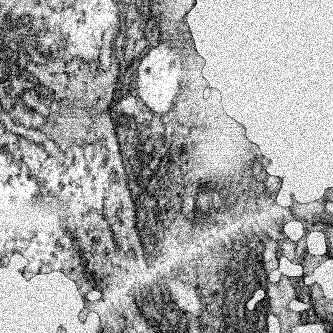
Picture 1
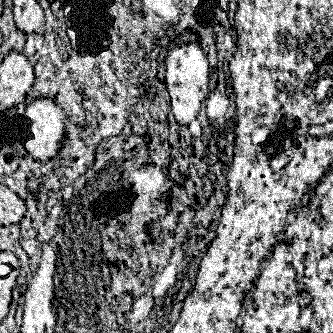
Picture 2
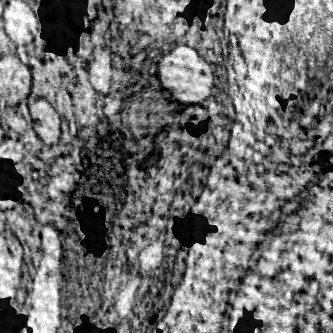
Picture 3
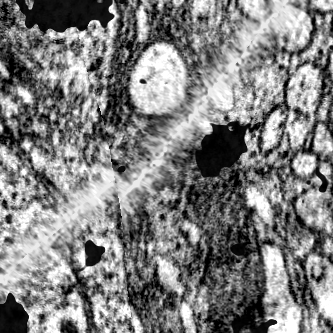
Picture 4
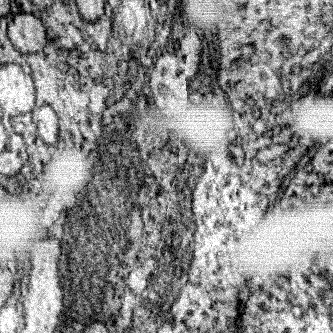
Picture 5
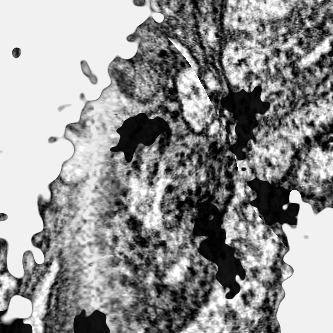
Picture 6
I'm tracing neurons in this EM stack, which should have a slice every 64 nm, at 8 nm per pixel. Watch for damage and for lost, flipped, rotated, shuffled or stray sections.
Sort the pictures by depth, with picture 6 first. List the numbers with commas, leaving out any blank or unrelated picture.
6, 2, 1, 3, 4, 5

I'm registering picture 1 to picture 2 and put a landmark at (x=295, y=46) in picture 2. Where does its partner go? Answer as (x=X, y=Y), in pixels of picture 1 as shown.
(x=43, y=43)

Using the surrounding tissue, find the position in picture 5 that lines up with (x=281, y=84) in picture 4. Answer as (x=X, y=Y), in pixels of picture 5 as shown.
(x=40, y=86)

